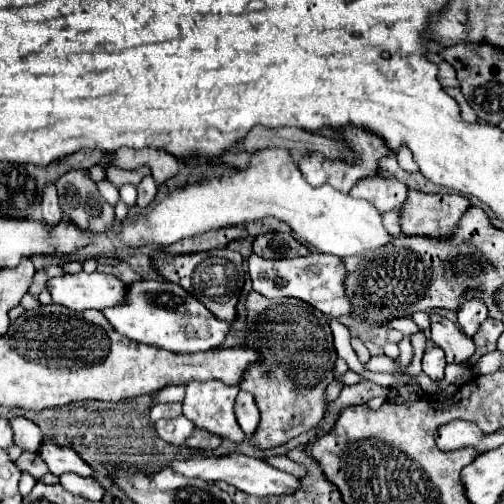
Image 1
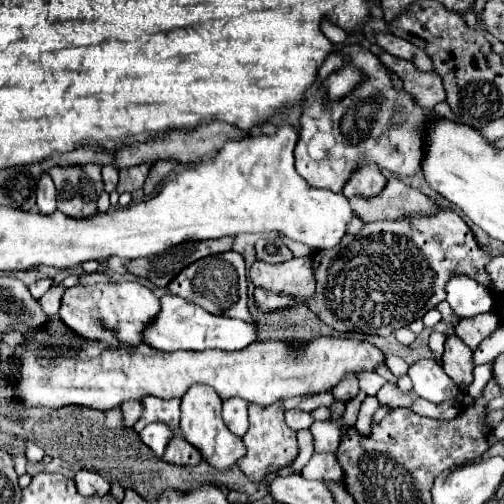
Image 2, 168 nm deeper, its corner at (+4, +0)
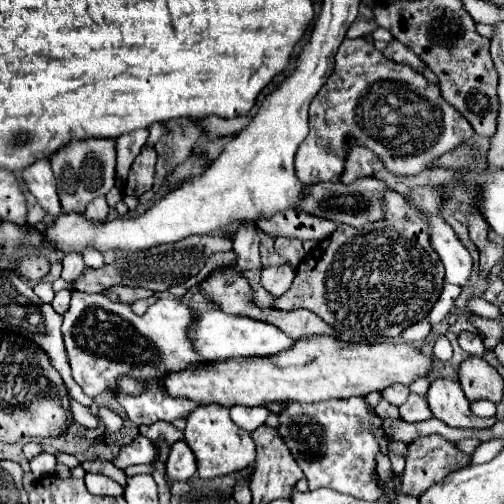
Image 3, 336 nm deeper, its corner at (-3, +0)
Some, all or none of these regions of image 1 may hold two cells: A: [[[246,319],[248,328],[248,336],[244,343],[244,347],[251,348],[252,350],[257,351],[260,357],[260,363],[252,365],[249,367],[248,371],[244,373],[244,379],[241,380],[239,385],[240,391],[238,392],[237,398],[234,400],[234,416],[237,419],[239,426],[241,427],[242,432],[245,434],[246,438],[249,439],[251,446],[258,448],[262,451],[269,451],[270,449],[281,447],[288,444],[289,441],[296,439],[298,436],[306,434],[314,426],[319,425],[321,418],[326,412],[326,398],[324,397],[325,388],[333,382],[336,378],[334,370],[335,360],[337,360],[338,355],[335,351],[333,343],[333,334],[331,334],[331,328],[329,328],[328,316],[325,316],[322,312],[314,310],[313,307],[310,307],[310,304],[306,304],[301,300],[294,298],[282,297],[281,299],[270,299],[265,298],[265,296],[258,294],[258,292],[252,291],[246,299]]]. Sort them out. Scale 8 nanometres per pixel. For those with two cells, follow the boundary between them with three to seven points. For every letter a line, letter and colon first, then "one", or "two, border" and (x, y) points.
A: two, border (240, 390), (246, 390), (252, 396), (259, 414), (256, 428), (247, 437)

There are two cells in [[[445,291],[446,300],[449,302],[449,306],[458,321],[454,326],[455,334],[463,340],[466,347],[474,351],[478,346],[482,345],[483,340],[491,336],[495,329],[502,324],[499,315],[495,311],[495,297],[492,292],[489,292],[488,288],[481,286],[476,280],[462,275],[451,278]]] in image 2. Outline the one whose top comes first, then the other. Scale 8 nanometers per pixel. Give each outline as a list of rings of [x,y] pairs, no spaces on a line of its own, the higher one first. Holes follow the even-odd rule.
[[[454,276],[449,280],[445,291],[446,300],[457,320],[472,318],[496,309],[493,293],[469,277]]]
[[[496,311],[484,312],[479,316],[472,318],[458,319],[458,323],[454,326],[455,334],[463,340],[466,347],[471,351],[482,345],[495,329],[502,324],[502,321]]]

